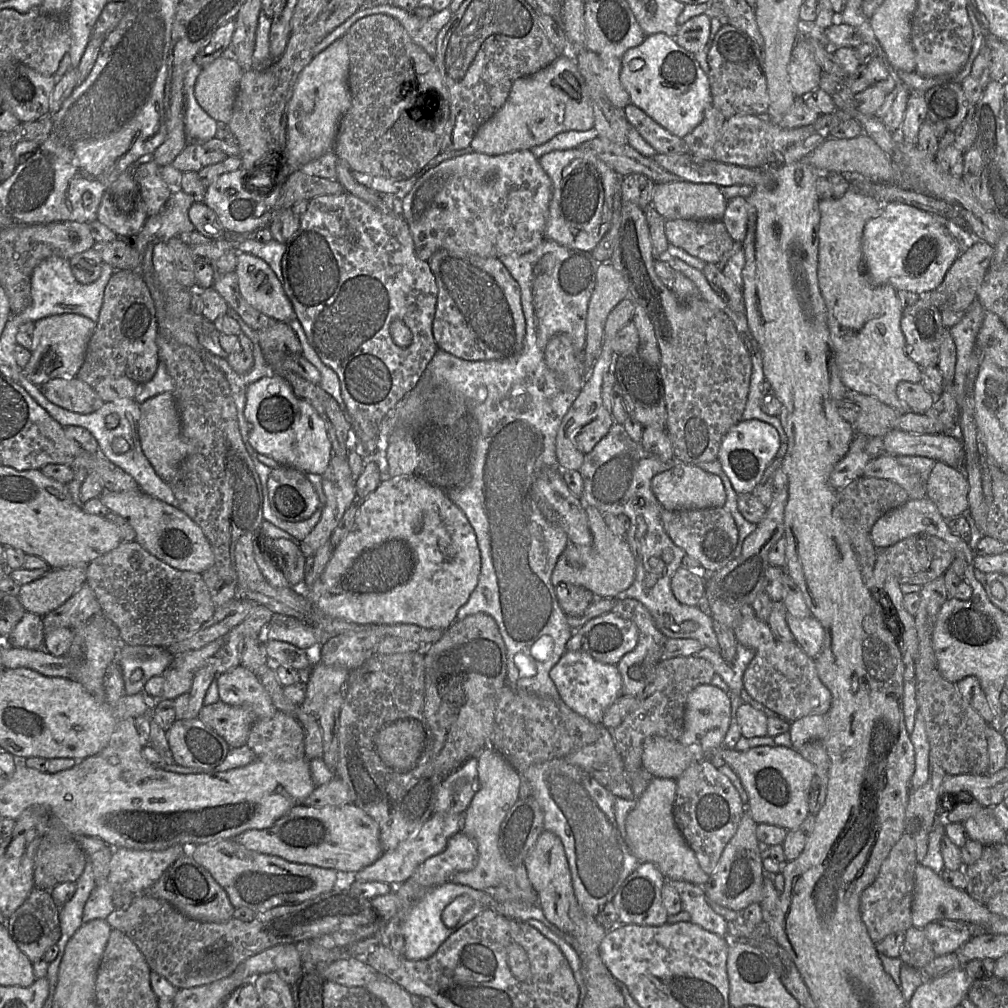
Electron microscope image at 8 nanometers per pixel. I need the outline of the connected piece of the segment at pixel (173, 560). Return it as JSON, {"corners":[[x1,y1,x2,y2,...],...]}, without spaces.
{"corners":[[143,491,109,492,99,496,113,513,123,517,136,532,136,541,150,554,171,567,202,574,214,564,212,547,200,526,177,507,160,501]]}

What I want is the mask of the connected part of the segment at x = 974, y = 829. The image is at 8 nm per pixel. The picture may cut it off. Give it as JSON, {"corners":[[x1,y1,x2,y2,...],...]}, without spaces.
{"corners":[[983,807,976,815,964,823,970,840,977,841,983,846,1006,843,1007,832,998,824,992,808]]}

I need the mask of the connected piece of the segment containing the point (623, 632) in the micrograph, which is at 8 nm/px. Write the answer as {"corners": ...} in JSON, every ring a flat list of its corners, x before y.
{"corners":[[609,611,576,629,566,643,566,651,586,652,599,662,617,665,637,640,637,626]]}

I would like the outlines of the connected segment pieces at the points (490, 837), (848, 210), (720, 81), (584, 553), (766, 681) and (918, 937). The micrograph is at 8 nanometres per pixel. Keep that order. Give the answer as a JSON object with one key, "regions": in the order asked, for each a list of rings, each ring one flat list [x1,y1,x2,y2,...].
{"regions":[[[491,746,477,755,477,763,479,789,464,812,465,823,462,832,476,843,478,860,473,869,456,873,449,882,485,891,500,886,515,889,515,868,502,858,498,848,498,837,503,820,519,799,521,775]],[[853,187,841,198,820,200,818,282,843,384,849,390,877,398,903,415,911,411,898,398,896,387,900,382,921,383,921,368,907,353,900,326,903,309,896,290,871,280,862,252,864,227,881,207,876,199]],[[725,24,714,37,707,61,712,103,726,119,735,115,767,117,769,96,764,59,762,50,755,41,745,32]],[[585,506,585,510,593,538,592,545,582,546,568,540,552,571,551,583,554,587,560,583,580,585,590,590,596,597,617,598,633,583,636,576,636,562,627,541,610,531,602,514,592,506]],[[778,641,760,647,743,675,744,690,788,722,810,715,825,715,831,693,821,682,815,659,794,642]],[[912,926,904,932,904,941,899,958,905,965,920,970,935,958,934,951,923,928]]]}

